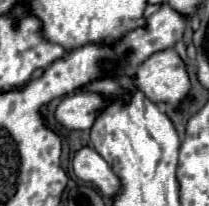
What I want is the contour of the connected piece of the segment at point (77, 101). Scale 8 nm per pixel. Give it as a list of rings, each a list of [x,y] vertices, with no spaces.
[[[75,92],[67,96],[57,106],[57,120],[65,128],[71,130],[89,130],[93,126],[93,116],[97,116],[97,108],[101,108],[105,100],[101,96],[93,96],[93,92]]]

